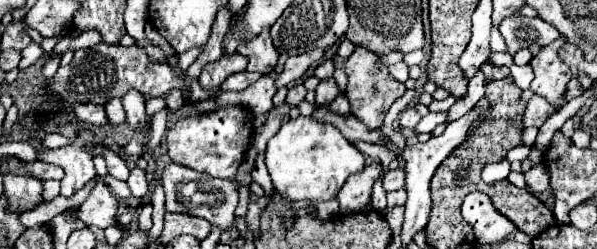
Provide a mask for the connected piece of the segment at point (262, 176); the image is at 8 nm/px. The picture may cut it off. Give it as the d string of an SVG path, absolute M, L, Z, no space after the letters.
M258 155L256 157L256 165L252 169L252 181L258 183L264 189L264 195L272 195L274 193L274 187L272 187L270 175L268 175L268 169L264 165L264 155Z

